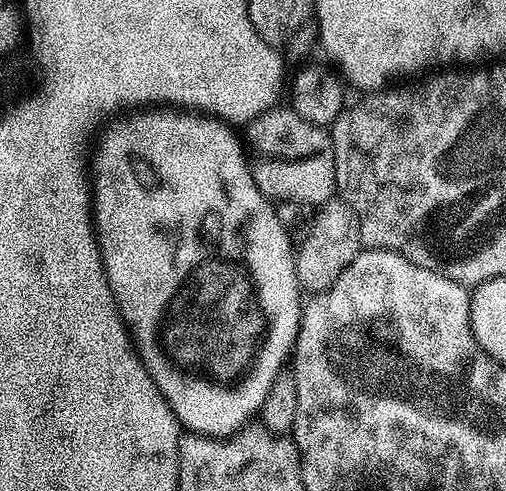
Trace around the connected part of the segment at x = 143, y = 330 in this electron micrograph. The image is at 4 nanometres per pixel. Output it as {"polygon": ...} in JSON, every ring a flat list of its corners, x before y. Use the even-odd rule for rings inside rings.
{"polygon":[[149,109,119,122,114,124,116,127,107,135,105,133,102,136,104,139,93,161,93,213,99,248,103,253,103,267,113,289,115,304,119,306,123,322,133,336,145,369,178,417,180,428,196,435,208,435,210,439,228,439,258,416,273,389,275,379,284,374,286,367,283,366,286,363,288,366,295,349,301,314,301,288,295,268,296,248,293,243,291,247,292,232,281,225,272,200,263,195,261,189,257,189,248,152,239,151,240,136,238,139,231,132,234,130,222,119,204,117,199,113,184,113,179,109]]}

